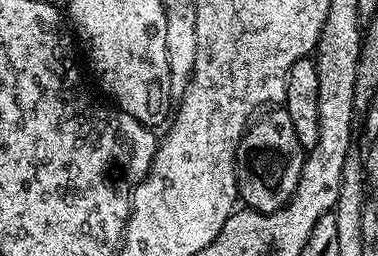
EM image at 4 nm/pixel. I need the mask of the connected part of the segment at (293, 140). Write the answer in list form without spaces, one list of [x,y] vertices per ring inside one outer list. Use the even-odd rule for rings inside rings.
[[[273,106],[262,111],[245,129],[237,147],[237,194],[240,203],[254,212],[274,212],[282,208],[299,186],[299,174],[305,165],[306,155],[307,149],[295,135],[291,114],[287,114],[285,107]]]

